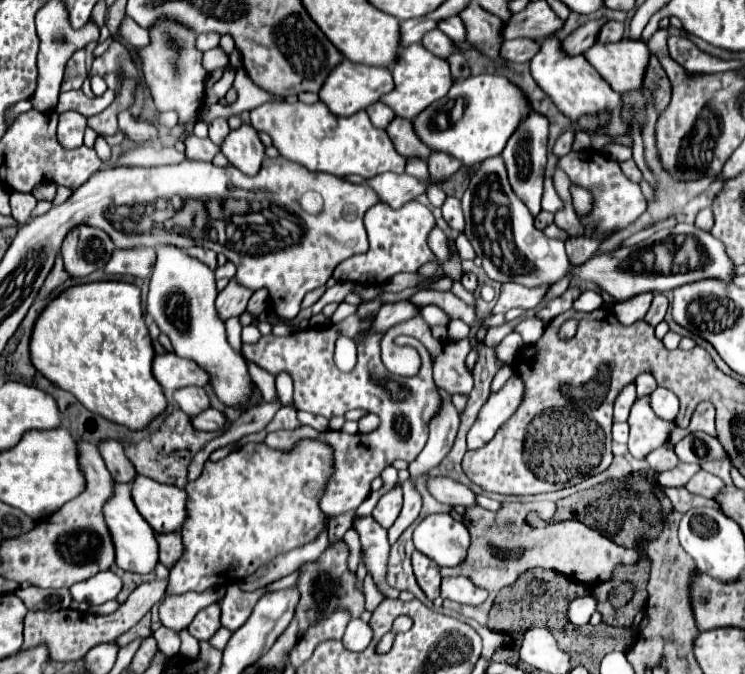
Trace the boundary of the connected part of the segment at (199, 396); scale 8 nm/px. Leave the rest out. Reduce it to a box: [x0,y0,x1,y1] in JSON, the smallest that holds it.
[175,387,209,417]

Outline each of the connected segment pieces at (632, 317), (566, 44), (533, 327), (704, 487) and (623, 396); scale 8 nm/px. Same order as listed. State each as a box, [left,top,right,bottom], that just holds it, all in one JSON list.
[[613,293,653,325],[561,21,605,55],[515,319,545,345],[687,471,725,499],[615,383,635,421]]

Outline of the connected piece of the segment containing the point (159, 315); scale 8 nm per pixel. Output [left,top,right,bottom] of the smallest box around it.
[147,245,251,411]

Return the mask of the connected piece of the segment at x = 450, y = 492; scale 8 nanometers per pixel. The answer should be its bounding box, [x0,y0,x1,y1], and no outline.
[429,477,477,507]

